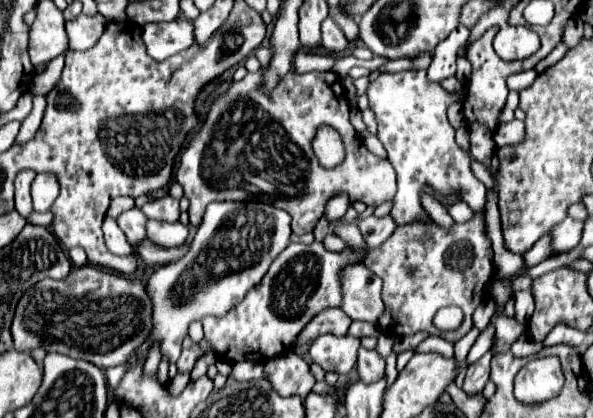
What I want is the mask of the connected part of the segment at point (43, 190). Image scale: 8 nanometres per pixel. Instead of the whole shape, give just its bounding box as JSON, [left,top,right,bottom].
[31,173,60,212]

